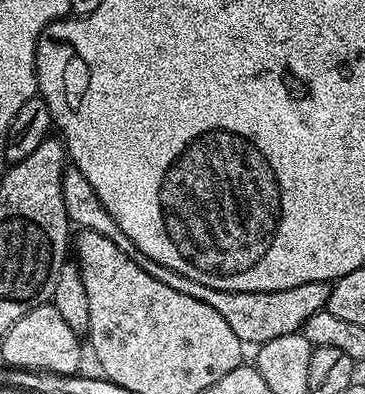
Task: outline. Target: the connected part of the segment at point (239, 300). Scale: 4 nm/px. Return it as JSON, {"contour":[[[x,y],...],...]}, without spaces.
{"contour":[[[66,167],[61,185],[63,186],[63,206],[69,215],[70,225],[86,232],[103,234],[103,238],[111,238],[111,242],[115,242],[115,246],[119,246],[119,250],[123,250],[123,254],[130,256],[140,268],[147,270],[151,278],[163,282],[163,286],[171,286],[171,290],[179,290],[179,294],[187,294],[187,298],[199,298],[199,302],[207,302],[207,306],[219,310],[220,316],[227,321],[227,326],[231,326],[231,330],[235,330],[235,338],[239,338],[242,345],[260,346],[271,342],[271,338],[283,338],[283,334],[302,331],[307,318],[311,318],[311,314],[322,311],[329,300],[330,285],[324,280],[303,282],[303,286],[291,286],[291,290],[232,292],[215,290],[211,286],[203,286],[203,282],[183,278],[183,274],[175,274],[175,270],[167,270],[167,266],[159,266],[159,262],[147,258],[137,249],[135,242],[131,242],[131,238],[127,238],[127,234],[119,230],[119,222],[115,222],[115,218],[107,214],[107,206],[99,202],[99,194],[95,194],[91,182],[83,178],[78,168]]]}

